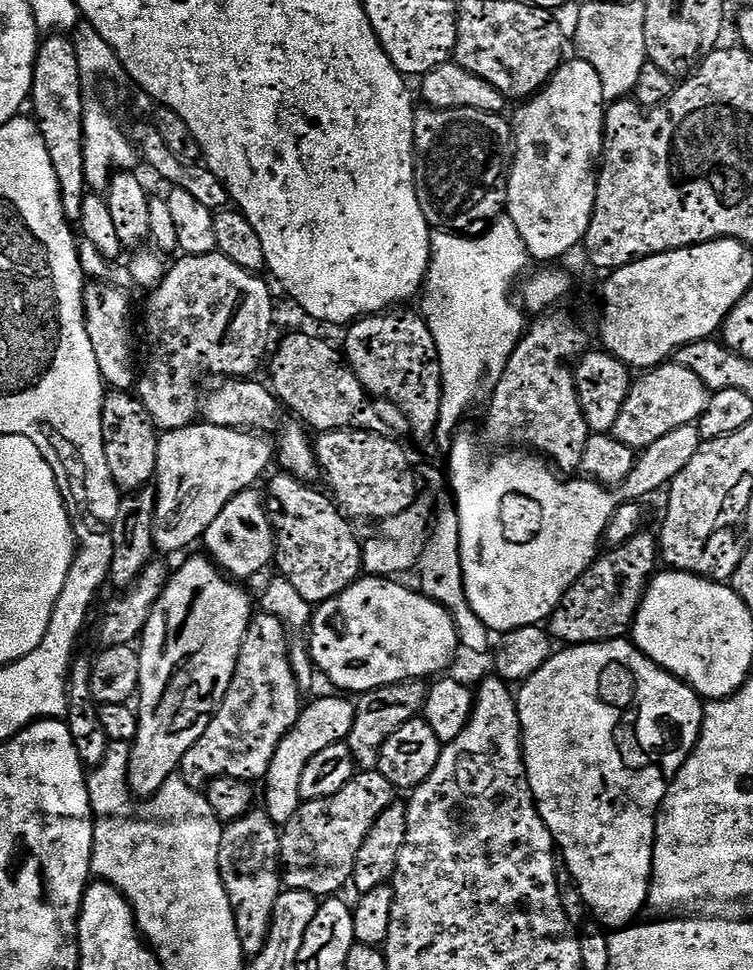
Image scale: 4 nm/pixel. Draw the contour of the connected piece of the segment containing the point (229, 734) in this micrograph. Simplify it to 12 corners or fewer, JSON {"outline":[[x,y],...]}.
{"outline":[[253,615],[179,775],[260,782],[298,722],[285,624]]}

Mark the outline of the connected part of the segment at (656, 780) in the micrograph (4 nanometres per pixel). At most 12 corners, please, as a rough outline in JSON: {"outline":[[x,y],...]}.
{"outline":[[628,638],[519,688],[538,814],[595,923],[645,911],[705,701]]}

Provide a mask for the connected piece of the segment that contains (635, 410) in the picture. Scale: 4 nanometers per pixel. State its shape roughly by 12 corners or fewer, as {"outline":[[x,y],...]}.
{"outline":[[665,362],[633,379],[614,435],[648,448],[696,424],[709,388]]}

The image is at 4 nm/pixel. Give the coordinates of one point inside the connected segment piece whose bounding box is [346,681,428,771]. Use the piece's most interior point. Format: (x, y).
(379, 713)

